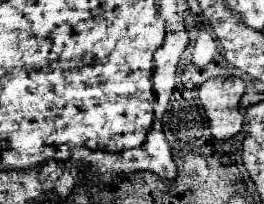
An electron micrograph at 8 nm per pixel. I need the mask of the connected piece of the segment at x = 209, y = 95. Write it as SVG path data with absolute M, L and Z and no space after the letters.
M216 77L200 87L198 97L216 139L232 139L242 131L244 117L240 115L238 103L244 87L244 81L238 77Z

